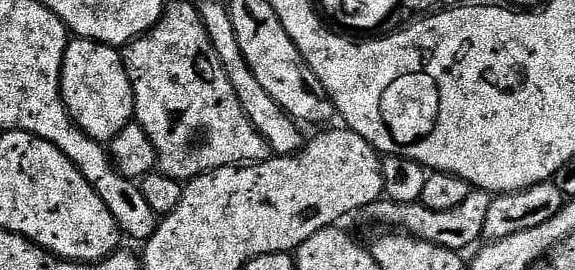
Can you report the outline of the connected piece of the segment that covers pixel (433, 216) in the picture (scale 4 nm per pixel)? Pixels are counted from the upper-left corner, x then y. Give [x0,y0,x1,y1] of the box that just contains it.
[368,190,492,250]

